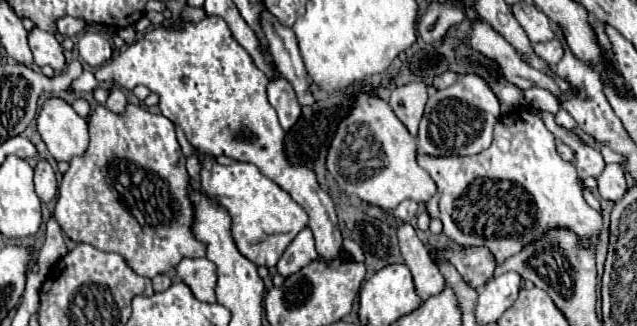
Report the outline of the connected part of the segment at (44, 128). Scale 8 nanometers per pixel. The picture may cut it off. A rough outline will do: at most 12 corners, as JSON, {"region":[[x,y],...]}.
{"region":[[50,98],[38,132],[56,162],[84,156],[88,122]]}

